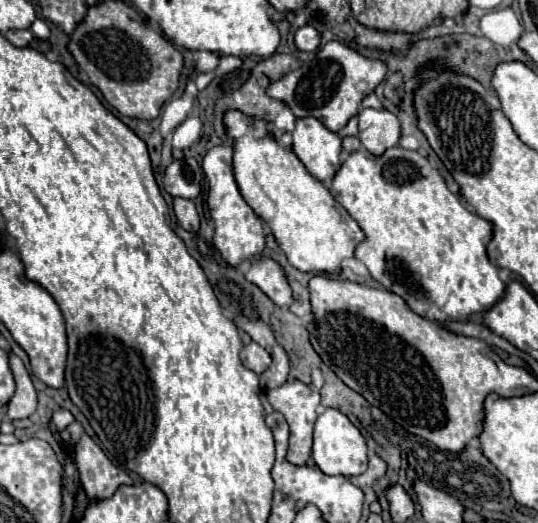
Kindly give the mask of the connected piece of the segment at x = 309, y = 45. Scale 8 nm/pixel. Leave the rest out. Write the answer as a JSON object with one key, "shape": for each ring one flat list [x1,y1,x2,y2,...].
{"shape":[[305,24,295,32,295,44,303,52,315,52,321,46,321,34,311,24]]}

